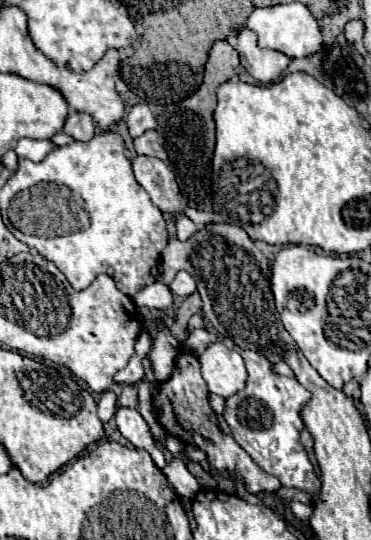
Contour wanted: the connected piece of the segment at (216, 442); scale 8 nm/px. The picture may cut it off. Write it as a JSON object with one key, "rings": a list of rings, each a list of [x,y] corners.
{"rings":[[[180,349],[172,377],[166,383],[160,383],[158,389],[160,389],[160,409],[162,409],[160,423],[162,423],[162,427],[166,427],[170,431],[170,435],[180,437],[184,443],[192,443],[192,445],[200,447],[208,455],[210,465],[216,471],[232,471],[234,469],[244,479],[250,493],[278,491],[282,487],[278,477],[274,477],[274,475],[266,473],[262,467],[258,467],[252,461],[252,457],[230,435],[220,431],[218,423],[216,423],[216,415],[208,403],[208,389],[200,375],[200,363],[192,353],[184,353]]]}

